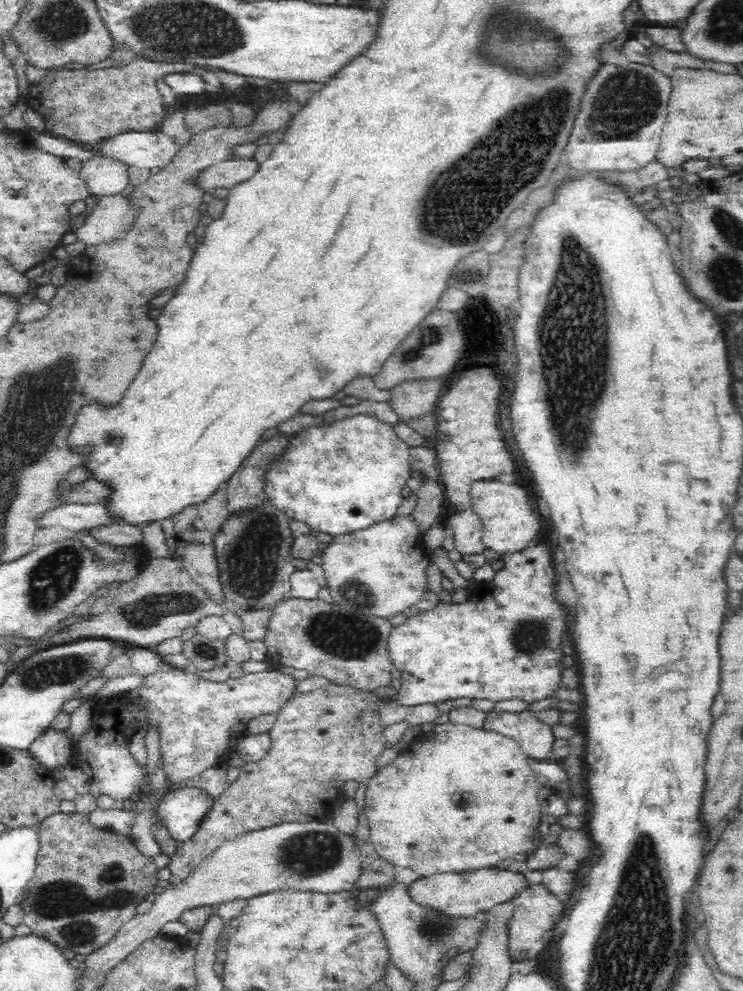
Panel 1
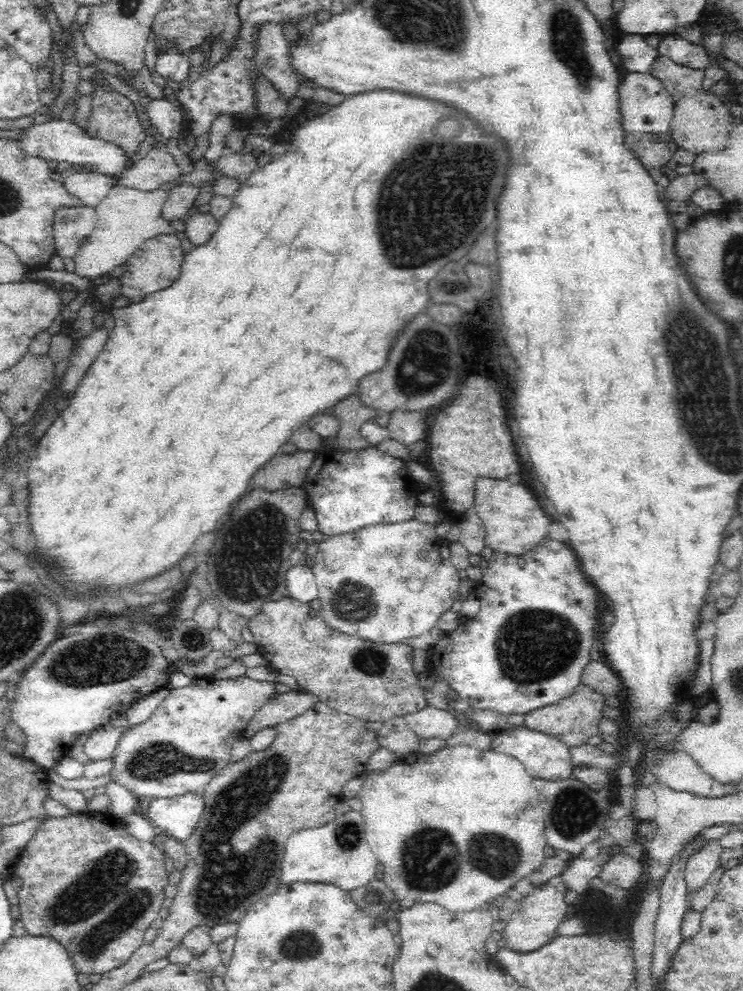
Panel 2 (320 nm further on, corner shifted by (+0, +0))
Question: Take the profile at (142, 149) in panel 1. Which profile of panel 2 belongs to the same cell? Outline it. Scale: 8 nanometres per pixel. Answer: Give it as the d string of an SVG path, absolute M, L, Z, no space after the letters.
M68 118L54 119L31 126L18 141L24 147L26 155L38 155L49 162L66 161L70 166L88 164L94 171L109 176L115 177L130 165L129 156L120 145L88 135Z

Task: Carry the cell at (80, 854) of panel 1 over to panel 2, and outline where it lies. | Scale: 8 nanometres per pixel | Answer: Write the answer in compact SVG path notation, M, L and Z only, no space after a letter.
M107 811L79 813L65 816L64 818L49 817L38 825L36 832L33 832L32 840L28 841L28 844L21 852L20 858L8 870L8 880L17 890L21 911L20 920L24 928L26 928L26 934L56 940L68 952L77 973L102 975L110 972L110 970L114 970L114 968L119 968L121 964L124 964L134 954L136 948L142 946L146 928L150 928L153 921L159 917L162 902L165 898L164 888L166 888L169 882L164 858L165 854L161 851L157 843L144 842L129 835L123 827L123 823Z

